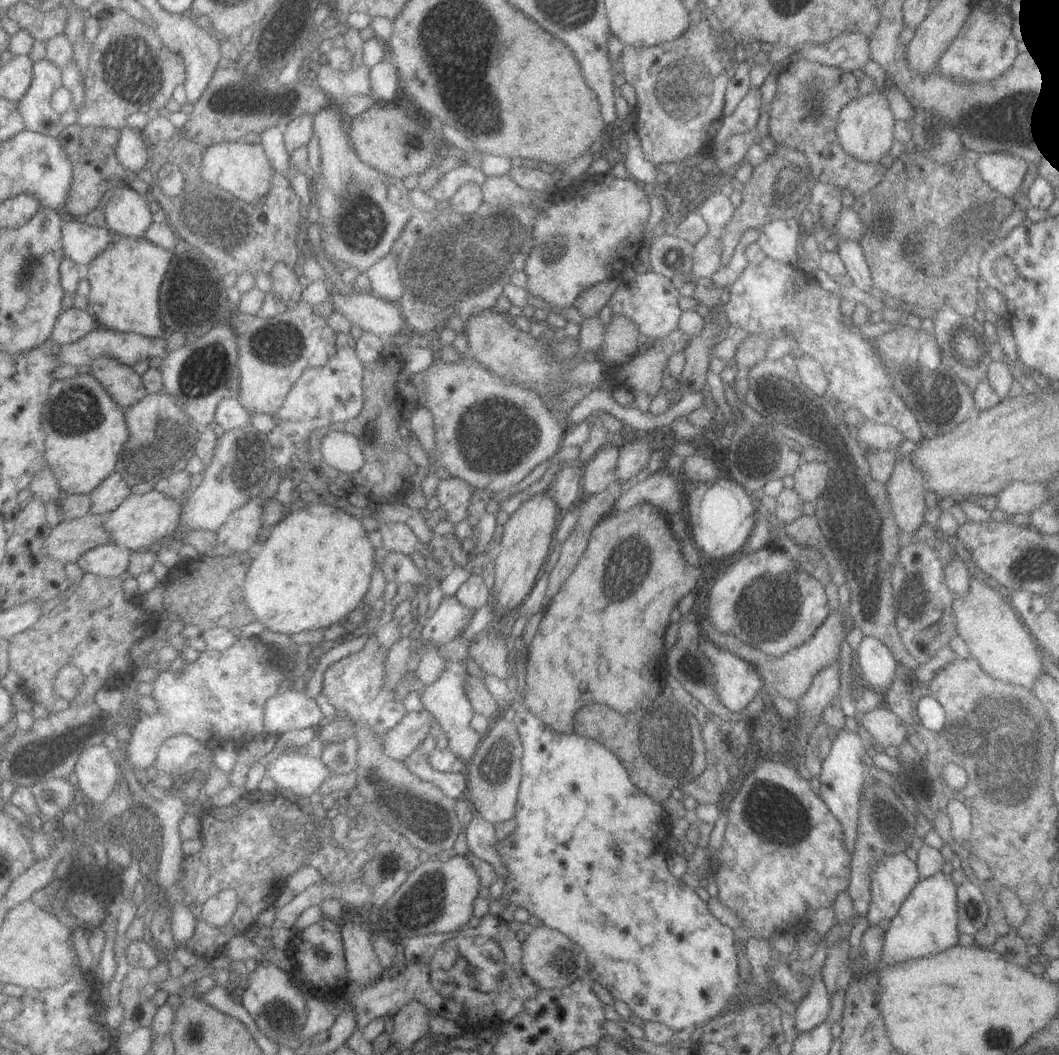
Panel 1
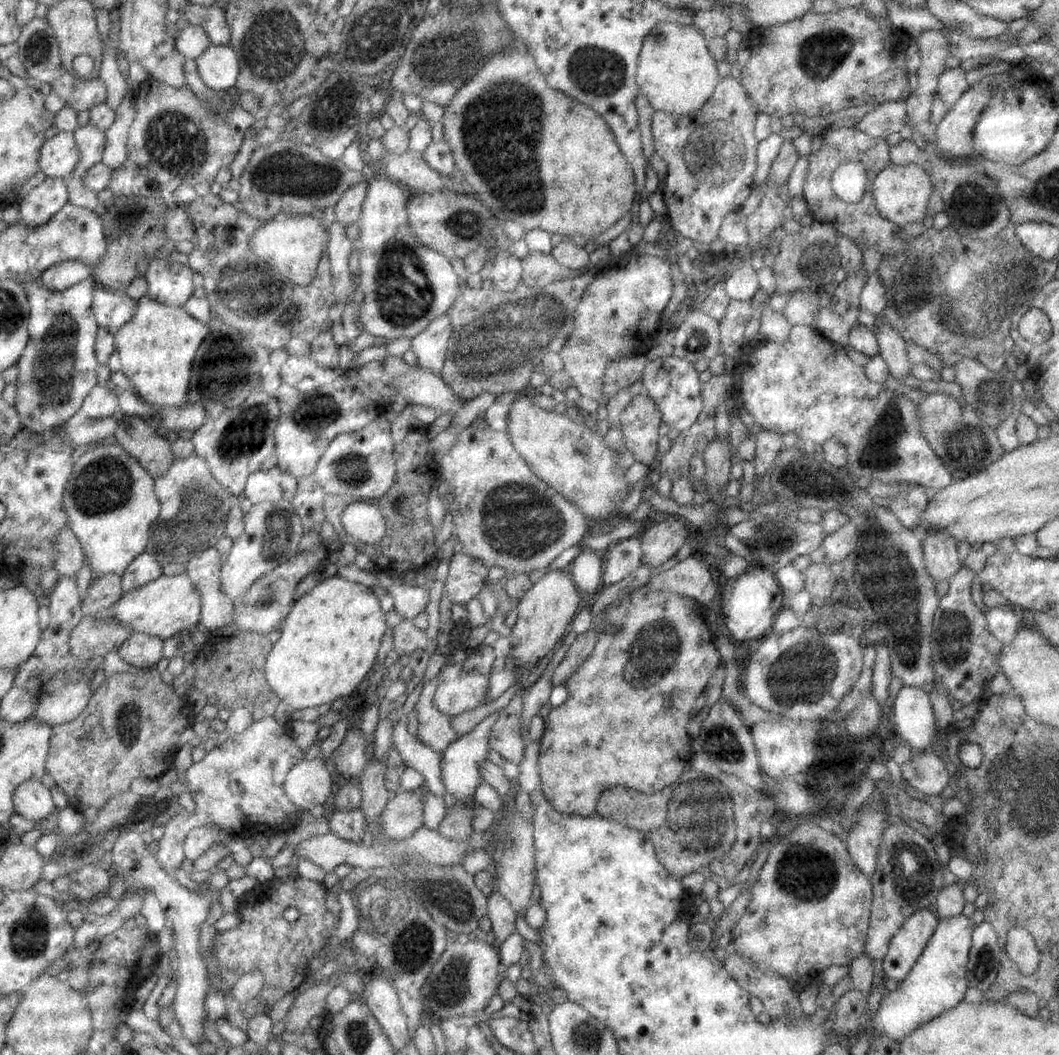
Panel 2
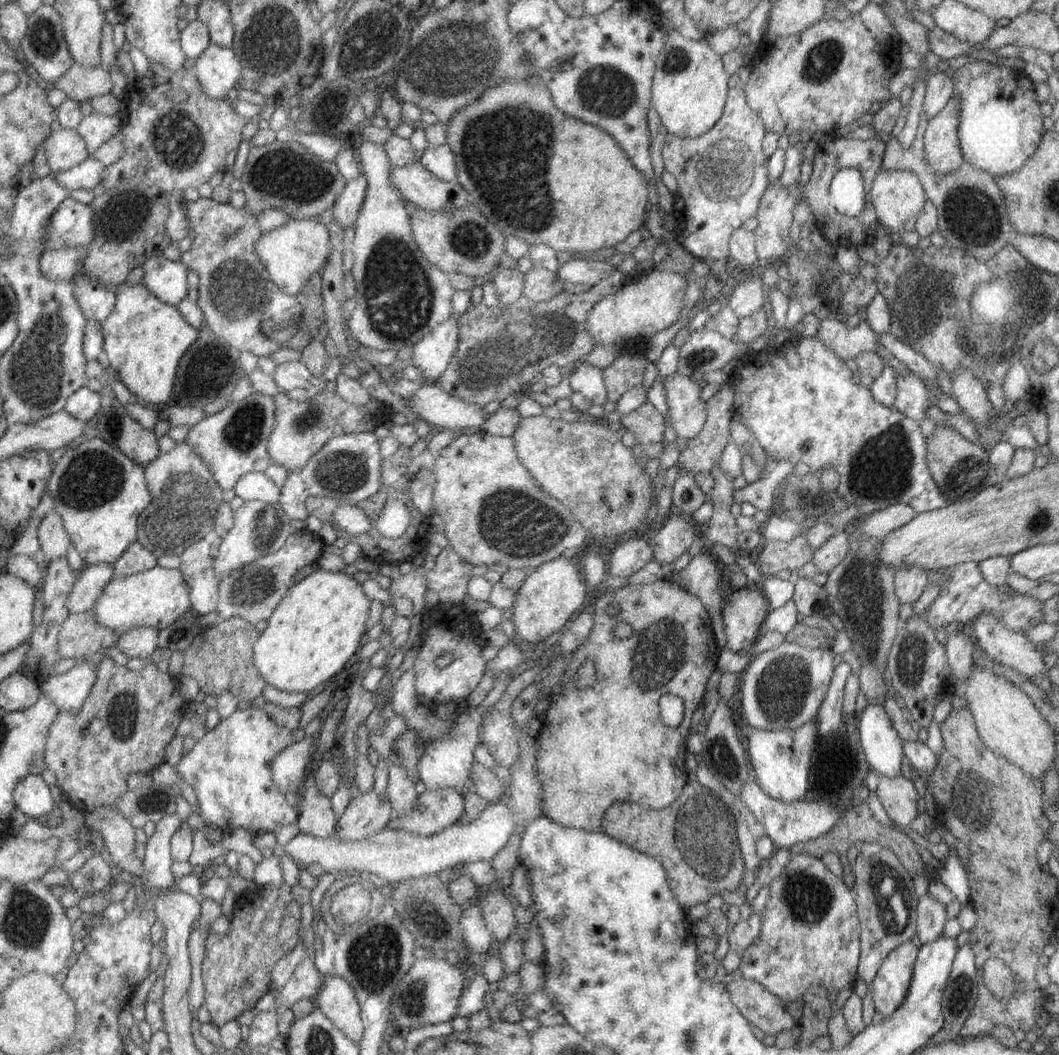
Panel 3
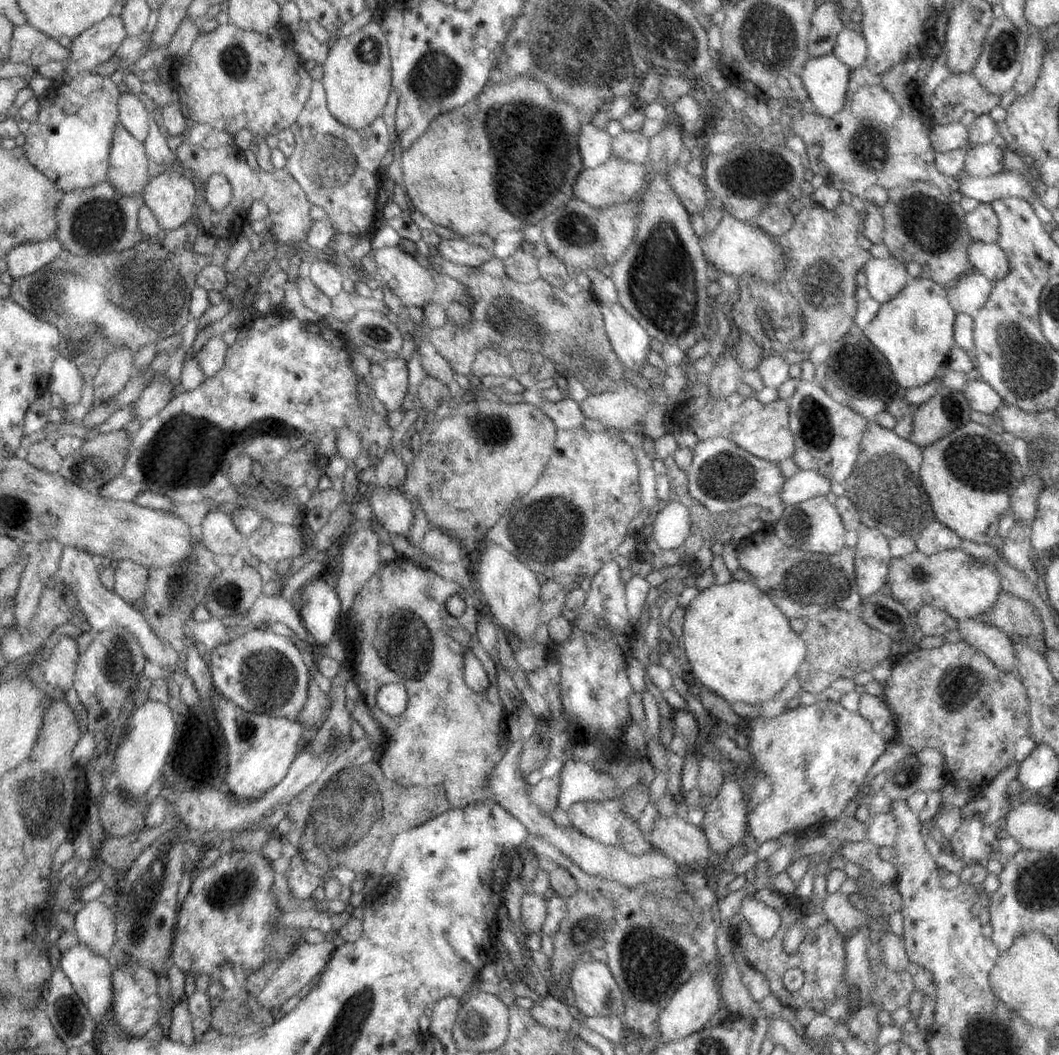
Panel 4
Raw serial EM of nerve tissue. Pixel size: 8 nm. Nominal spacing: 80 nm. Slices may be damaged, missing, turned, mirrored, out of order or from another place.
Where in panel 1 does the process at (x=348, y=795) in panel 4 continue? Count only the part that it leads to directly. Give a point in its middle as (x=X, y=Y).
(x=657, y=748)

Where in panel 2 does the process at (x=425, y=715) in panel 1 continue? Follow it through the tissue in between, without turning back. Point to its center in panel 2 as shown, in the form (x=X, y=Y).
(x=405, y=812)

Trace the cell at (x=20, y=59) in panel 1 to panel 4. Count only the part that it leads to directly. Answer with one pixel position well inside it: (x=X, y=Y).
(x=985, y=160)

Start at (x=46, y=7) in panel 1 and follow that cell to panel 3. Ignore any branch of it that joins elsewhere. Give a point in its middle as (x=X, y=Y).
(x=83, y=19)

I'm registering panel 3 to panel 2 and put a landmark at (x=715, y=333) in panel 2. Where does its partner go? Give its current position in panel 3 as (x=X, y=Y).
(x=723, y=347)

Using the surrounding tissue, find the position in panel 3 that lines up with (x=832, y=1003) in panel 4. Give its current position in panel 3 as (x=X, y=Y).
(x=213, y=1013)

